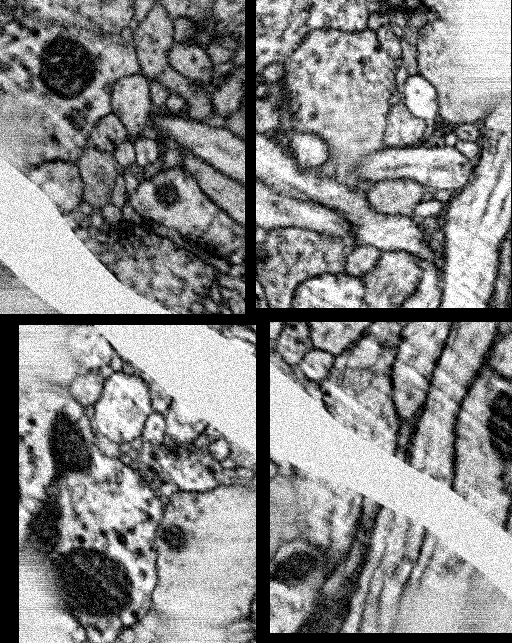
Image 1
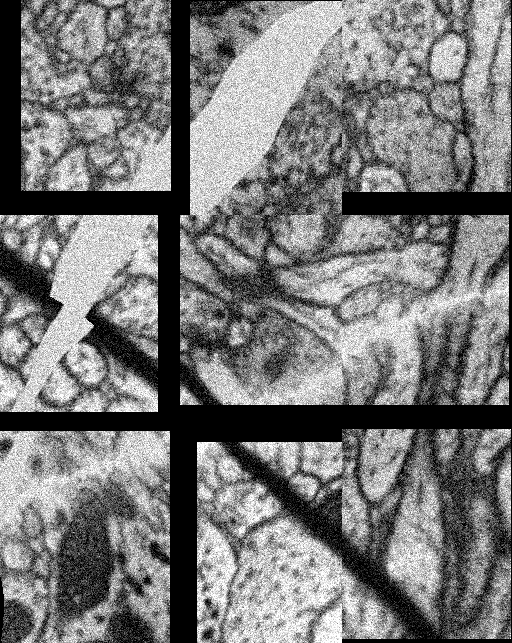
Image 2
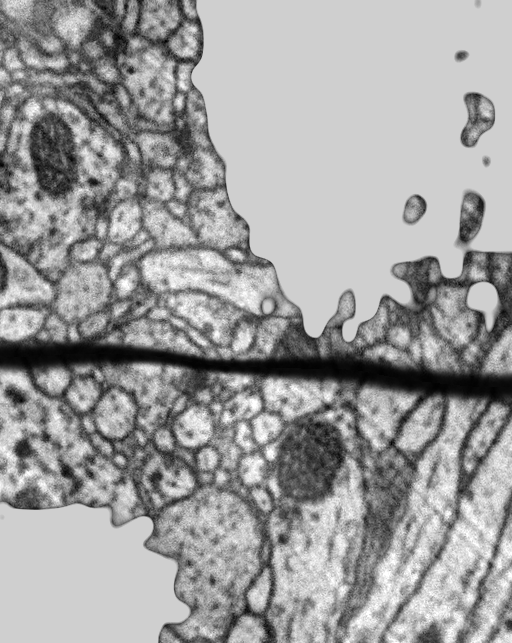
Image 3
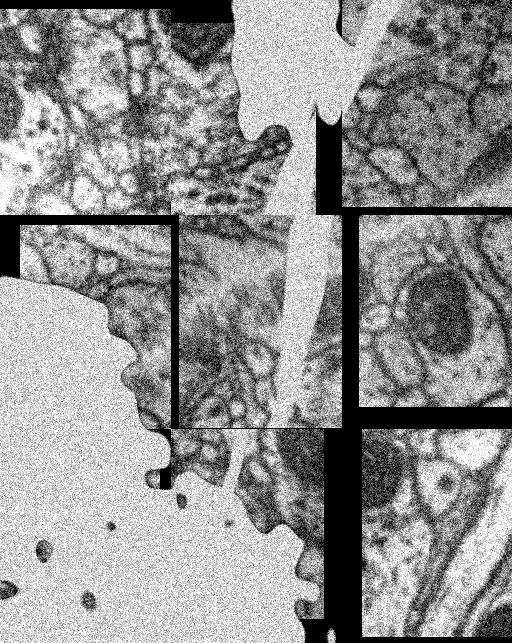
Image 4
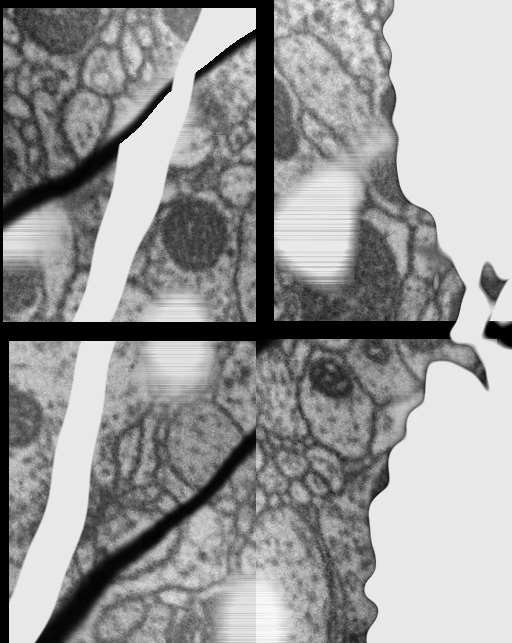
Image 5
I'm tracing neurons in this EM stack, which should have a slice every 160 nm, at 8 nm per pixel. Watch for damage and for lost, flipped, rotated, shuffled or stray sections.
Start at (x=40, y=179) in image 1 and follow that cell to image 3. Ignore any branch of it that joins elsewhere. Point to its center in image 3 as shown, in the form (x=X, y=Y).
(x=19, y=325)

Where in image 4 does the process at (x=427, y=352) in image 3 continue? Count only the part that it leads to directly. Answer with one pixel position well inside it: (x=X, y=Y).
(x=461, y=231)

